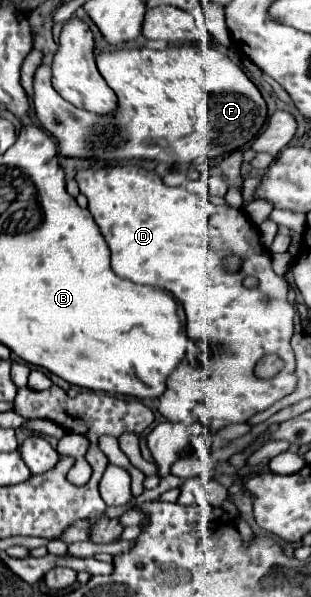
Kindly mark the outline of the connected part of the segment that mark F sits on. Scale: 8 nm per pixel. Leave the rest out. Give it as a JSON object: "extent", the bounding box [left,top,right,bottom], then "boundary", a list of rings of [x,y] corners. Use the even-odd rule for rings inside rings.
{"extent":[34,45,268,163],"boundary":[[[174,45],[164,51],[156,49],[116,49],[100,53],[96,65],[120,99],[120,107],[112,117],[98,117],[68,105],[50,85],[50,67],[40,65],[34,75],[34,115],[40,125],[58,141],[58,149],[66,157],[88,157],[100,163],[114,159],[152,159],[156,163],[192,163],[198,157],[214,159],[248,145],[258,137],[266,119],[268,107],[258,87],[248,75],[224,53],[206,45]]]}

